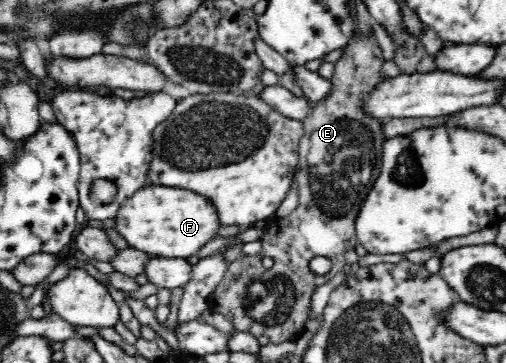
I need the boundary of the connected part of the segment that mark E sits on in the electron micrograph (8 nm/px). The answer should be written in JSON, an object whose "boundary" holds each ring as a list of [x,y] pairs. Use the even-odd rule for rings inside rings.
{"boundary":[[[357,27],[343,49],[344,53],[334,63],[331,93],[322,102],[314,103],[312,111],[303,120],[305,133],[299,141],[299,164],[295,172],[298,205],[288,215],[288,233],[292,235],[278,233],[278,239],[272,237],[269,243],[266,239],[260,239],[261,251],[255,256],[242,254],[237,261],[228,264],[223,280],[208,299],[212,312],[224,315],[236,330],[254,335],[261,346],[291,341],[305,329],[312,293],[342,271],[346,264],[344,253],[356,247],[356,215],[381,170],[382,145],[386,140],[383,124],[386,120],[369,117],[362,105],[373,90],[387,79],[382,75],[382,65],[386,59],[372,31],[370,35],[362,36]],[[318,255],[332,261],[330,270],[324,275],[315,274],[308,266]],[[263,257],[272,257],[274,264],[270,269],[260,271]],[[276,275],[285,275],[291,279],[295,302],[284,323],[267,327],[248,315],[244,299],[248,297],[248,287],[254,281],[260,279],[261,283],[266,283]]]}

